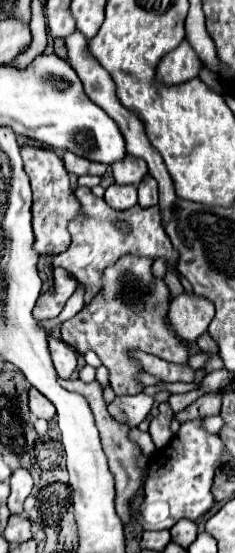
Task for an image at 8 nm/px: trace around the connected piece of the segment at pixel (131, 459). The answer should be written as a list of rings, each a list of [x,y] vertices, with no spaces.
[[[62,380],[60,384],[62,384],[64,388],[68,388],[68,390],[72,390],[72,392],[80,392],[80,394],[88,400],[88,404],[90,404],[90,408],[92,408],[92,412],[94,412],[96,426],[98,426],[100,438],[102,438],[102,448],[104,448],[104,454],[106,454],[106,458],[108,458],[110,472],[112,472],[112,476],[114,476],[114,480],[116,480],[116,512],[118,512],[124,528],[128,528],[130,522],[132,522],[132,516],[130,516],[130,500],[136,496],[136,492],[140,490],[142,480],[144,480],[144,478],[142,478],[142,470],[140,470],[140,466],[138,466],[138,458],[142,456],[142,450],[140,450],[140,446],[138,446],[136,442],[132,442],[132,440],[128,438],[128,432],[130,432],[128,424],[122,424],[122,422],[114,420],[114,418],[108,414],[108,410],[106,410],[108,404],[106,404],[106,400],[104,400],[104,396],[102,396],[102,386],[100,386],[96,380],[90,382],[90,384],[86,384],[86,382],[82,382],[82,380]]]

